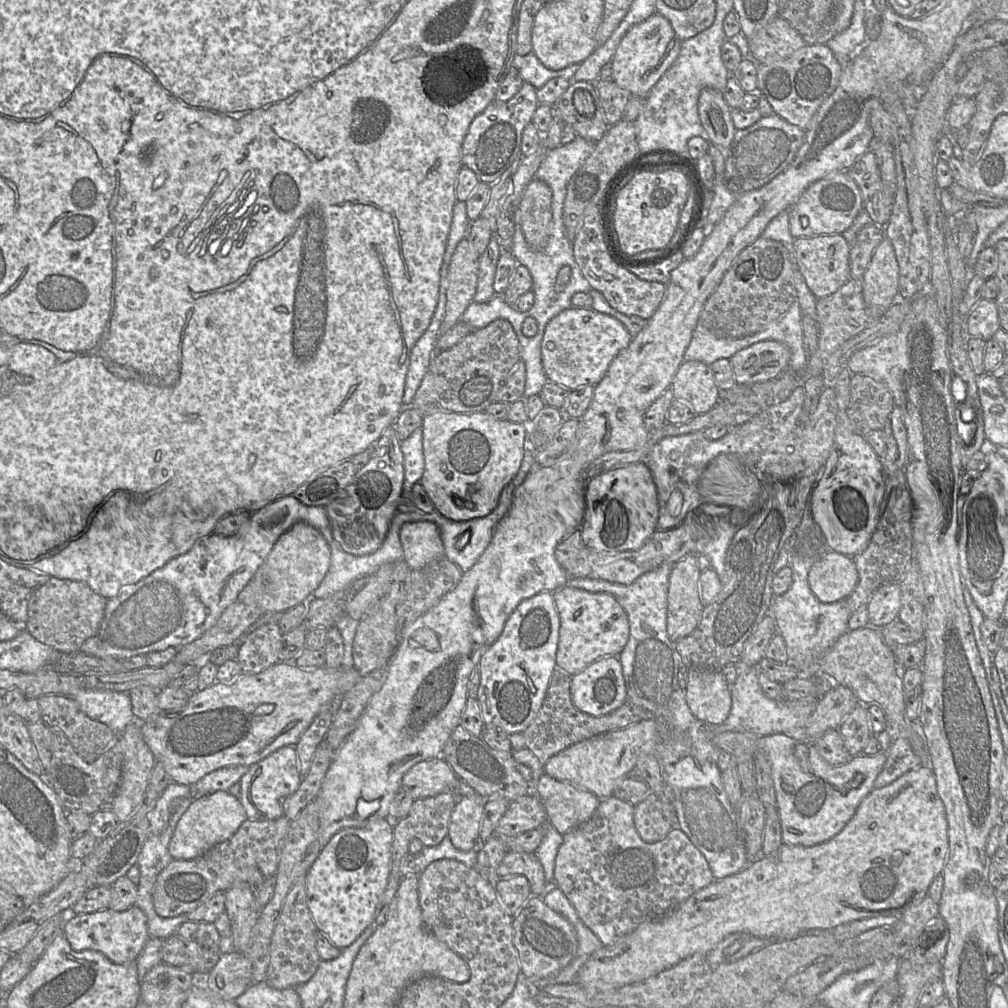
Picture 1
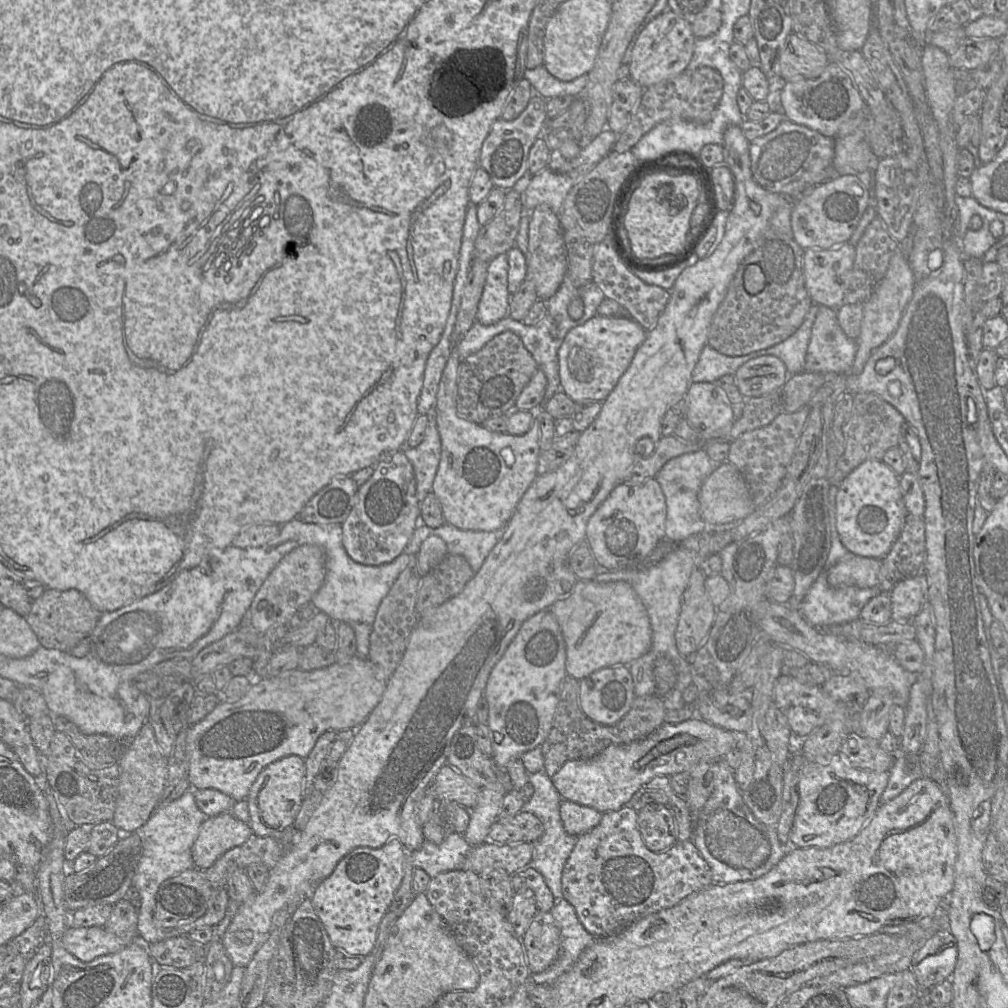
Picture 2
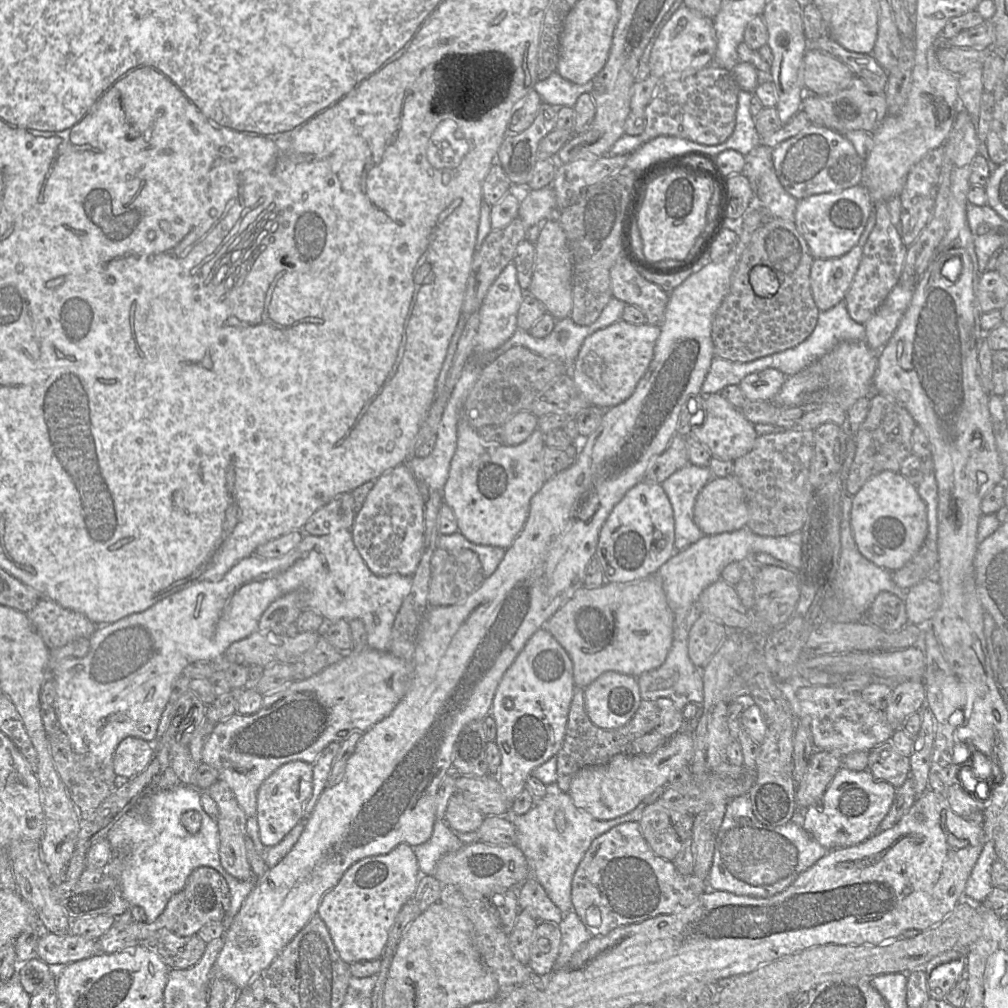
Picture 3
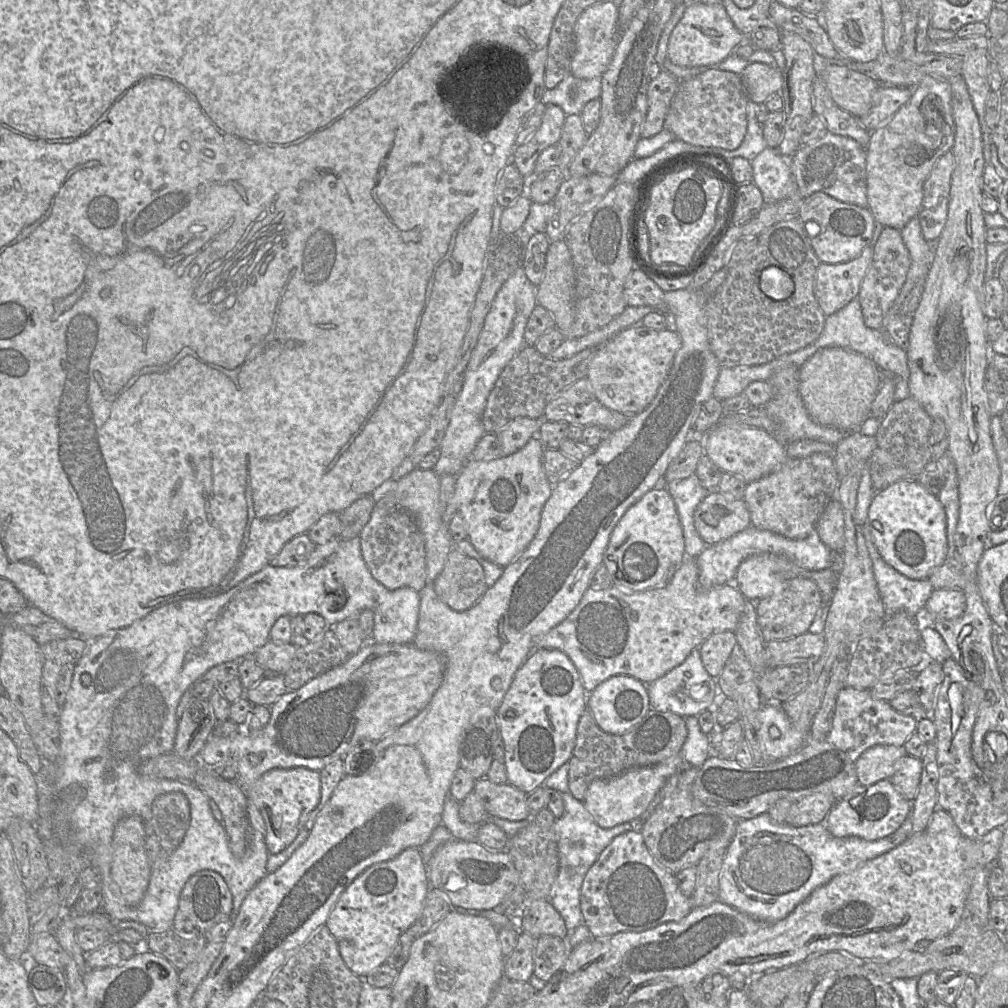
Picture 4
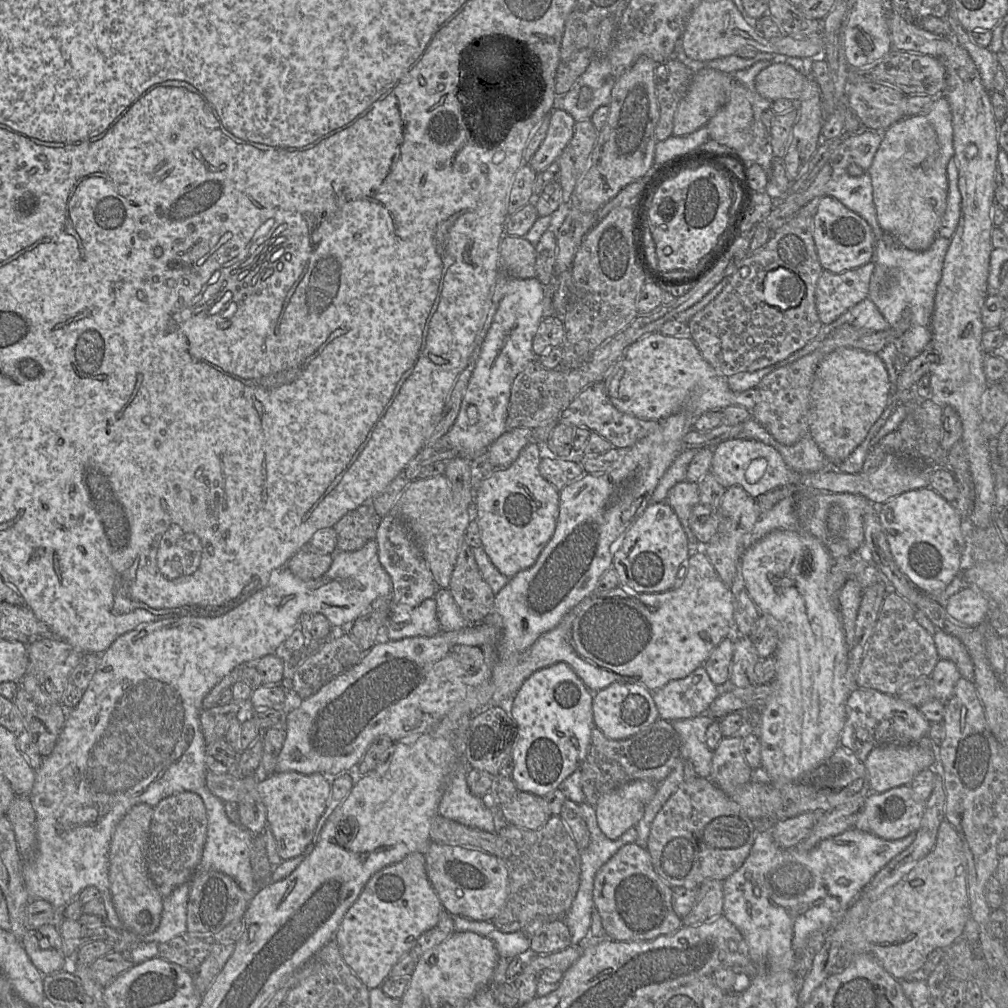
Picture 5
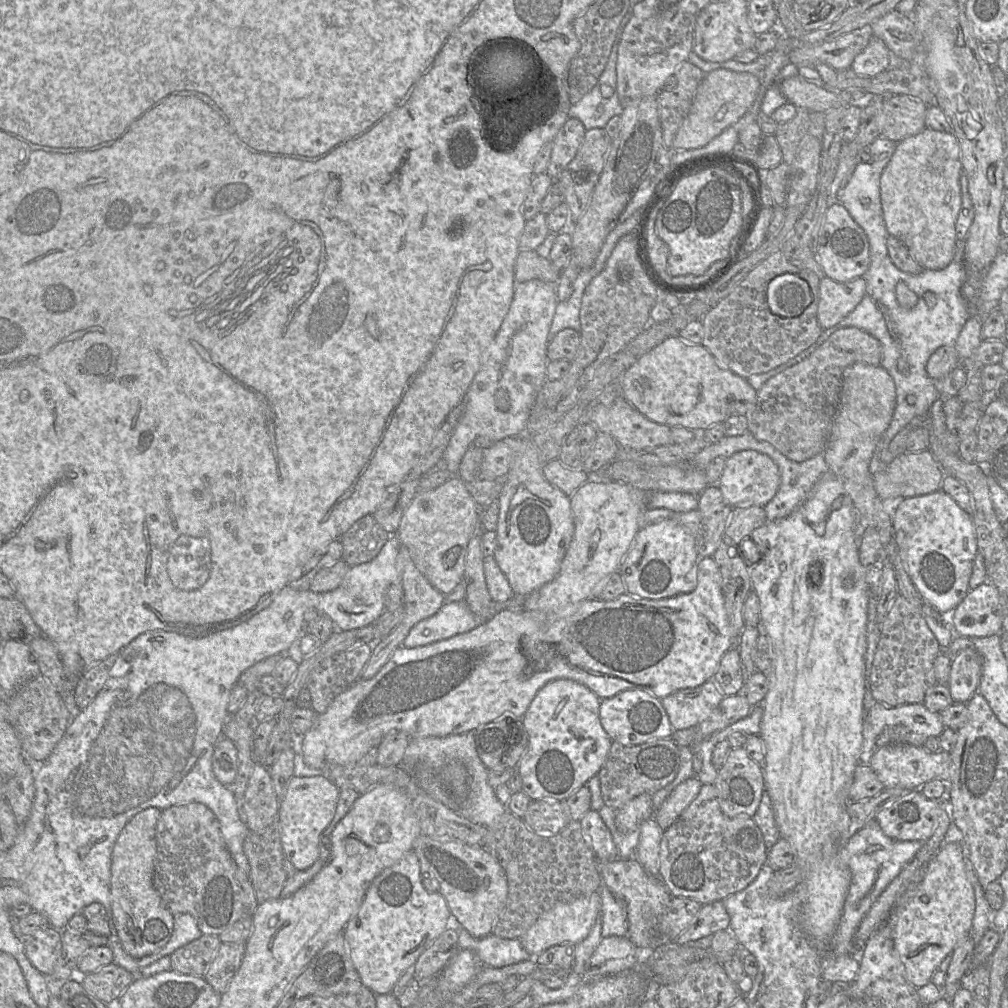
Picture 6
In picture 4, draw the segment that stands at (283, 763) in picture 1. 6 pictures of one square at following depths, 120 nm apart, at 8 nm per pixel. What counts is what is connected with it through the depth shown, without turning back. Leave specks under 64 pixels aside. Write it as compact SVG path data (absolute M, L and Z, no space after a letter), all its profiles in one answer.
M305 768L274 769L250 785L241 785L249 802L261 813L266 834L264 841L271 855L287 848L304 828L321 799L320 773Z

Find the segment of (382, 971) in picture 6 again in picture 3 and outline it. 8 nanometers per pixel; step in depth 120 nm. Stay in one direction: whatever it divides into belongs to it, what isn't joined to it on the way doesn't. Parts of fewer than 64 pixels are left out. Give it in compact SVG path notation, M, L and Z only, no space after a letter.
M399 844L387 854L366 857L353 864L338 884L322 898L317 910L334 947L346 964L380 960L389 932L403 905L414 895L423 874L407 844Z

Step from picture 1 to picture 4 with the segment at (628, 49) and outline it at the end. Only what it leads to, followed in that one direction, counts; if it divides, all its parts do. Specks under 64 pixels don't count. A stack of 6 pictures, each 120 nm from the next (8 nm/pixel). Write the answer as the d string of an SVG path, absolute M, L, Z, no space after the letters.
M689 3L670 35L667 59L687 68L715 66L734 53L739 45L745 44L751 44L749 37L736 28L722 3Z

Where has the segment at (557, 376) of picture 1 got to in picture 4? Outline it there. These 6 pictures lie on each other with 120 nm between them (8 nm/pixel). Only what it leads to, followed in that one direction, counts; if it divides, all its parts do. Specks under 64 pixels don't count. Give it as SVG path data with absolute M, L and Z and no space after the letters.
M636 324L597 347L586 378L601 404L627 416L635 416L654 399L680 347L681 338L675 330L655 330Z

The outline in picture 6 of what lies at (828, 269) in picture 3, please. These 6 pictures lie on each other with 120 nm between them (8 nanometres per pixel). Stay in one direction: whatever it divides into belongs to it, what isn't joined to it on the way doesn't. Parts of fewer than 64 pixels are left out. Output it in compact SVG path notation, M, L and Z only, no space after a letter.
M827 276L819 284L817 319L822 329L836 326L848 316L866 295L865 277L837 282Z

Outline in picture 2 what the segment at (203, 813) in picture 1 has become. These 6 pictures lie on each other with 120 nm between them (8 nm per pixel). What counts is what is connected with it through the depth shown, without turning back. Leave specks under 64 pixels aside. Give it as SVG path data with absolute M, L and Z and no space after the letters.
M231 812L207 817L192 847L194 866L209 868L227 850L243 844L252 833L250 825Z

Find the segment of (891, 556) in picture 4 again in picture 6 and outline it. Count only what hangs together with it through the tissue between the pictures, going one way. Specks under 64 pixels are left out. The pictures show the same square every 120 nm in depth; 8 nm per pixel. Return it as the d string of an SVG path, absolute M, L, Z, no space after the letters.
M938 490L900 501L891 513L891 523L903 564L925 602L942 614L953 612L970 591L969 580L978 554L971 515Z

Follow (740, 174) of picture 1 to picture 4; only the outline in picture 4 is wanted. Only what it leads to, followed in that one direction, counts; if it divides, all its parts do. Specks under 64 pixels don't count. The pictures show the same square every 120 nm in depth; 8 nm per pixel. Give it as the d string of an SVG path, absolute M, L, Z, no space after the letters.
M828 132L815 141L802 143L788 162L798 193L803 198L823 192L841 202L868 208L866 157L866 147L856 140Z

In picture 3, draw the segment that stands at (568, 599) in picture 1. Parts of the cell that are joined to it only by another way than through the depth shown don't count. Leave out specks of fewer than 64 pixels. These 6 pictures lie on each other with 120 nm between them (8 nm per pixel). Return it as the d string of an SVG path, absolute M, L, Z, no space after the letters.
M657 573L626 583L605 582L596 588L583 586L545 624L545 628L562 645L572 661L574 684L583 689L607 671L637 678L662 665L672 645L673 626L674 614Z

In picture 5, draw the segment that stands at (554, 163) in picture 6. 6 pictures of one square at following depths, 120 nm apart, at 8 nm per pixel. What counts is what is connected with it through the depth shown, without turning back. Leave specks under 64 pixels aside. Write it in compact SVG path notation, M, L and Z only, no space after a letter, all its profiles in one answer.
M560 109L550 113L546 137L528 163L536 173L557 161L573 136L574 125L575 120L569 113Z

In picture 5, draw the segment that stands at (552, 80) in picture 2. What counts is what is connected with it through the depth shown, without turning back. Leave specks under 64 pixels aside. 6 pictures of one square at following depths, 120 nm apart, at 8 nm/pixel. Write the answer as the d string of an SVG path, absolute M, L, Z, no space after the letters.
M595 56L571 89L555 96L553 108L569 113L575 122L590 120L596 109L609 105L613 85L610 59Z

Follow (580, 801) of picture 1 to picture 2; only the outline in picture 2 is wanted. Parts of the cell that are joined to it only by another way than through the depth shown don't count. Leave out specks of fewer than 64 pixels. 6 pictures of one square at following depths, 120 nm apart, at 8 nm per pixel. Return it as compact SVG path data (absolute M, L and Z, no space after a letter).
M561 799L559 814L564 830L574 836L580 836L595 826L601 820L602 813L594 808Z

